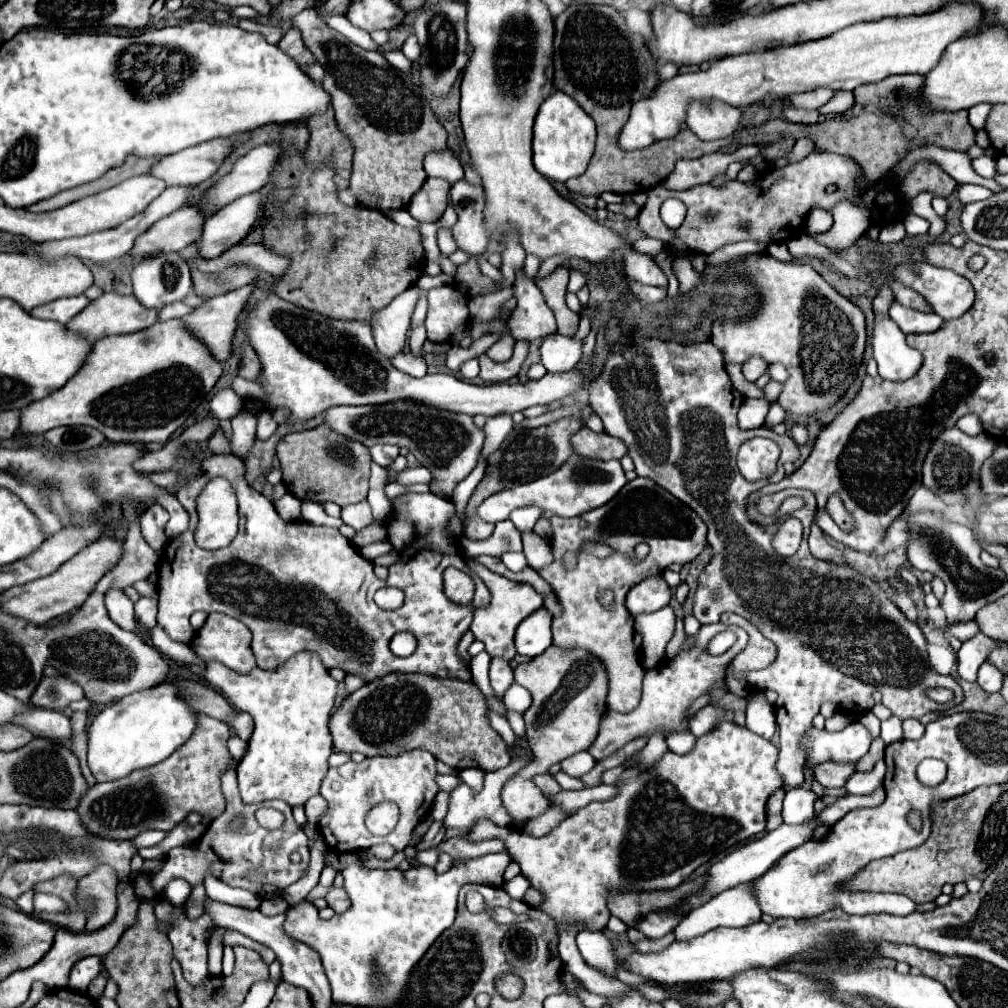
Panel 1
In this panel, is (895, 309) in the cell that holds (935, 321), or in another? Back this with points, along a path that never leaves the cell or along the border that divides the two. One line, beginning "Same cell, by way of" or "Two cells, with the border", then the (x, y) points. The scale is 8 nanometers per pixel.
Same cell, by way of (912, 324)

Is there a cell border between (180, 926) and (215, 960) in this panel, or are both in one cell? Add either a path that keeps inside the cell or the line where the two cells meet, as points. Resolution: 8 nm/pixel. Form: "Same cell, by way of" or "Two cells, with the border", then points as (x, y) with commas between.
Two cells, with the border (209, 977), (209, 972), (207, 969), (209, 935), (213, 932), (213, 929), (216, 929), (217, 927)

